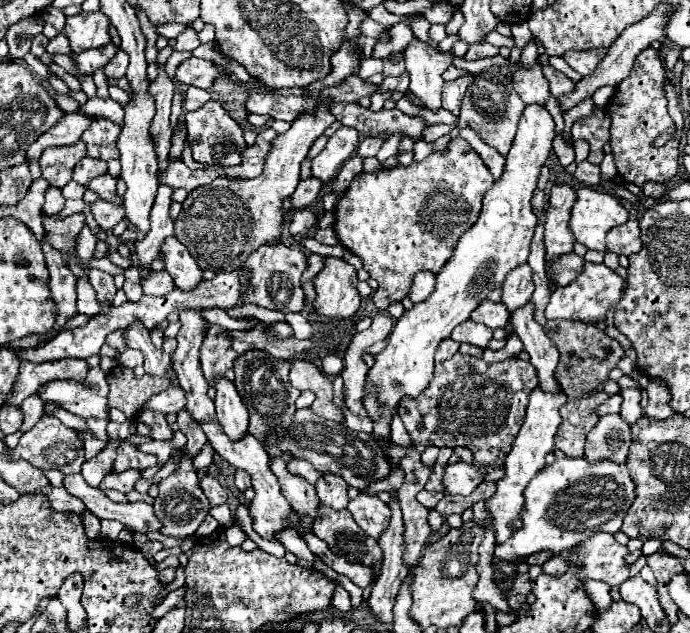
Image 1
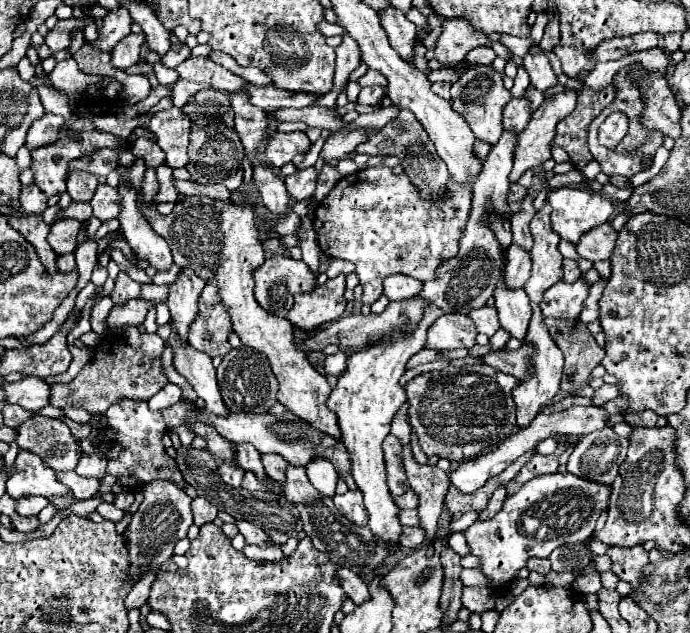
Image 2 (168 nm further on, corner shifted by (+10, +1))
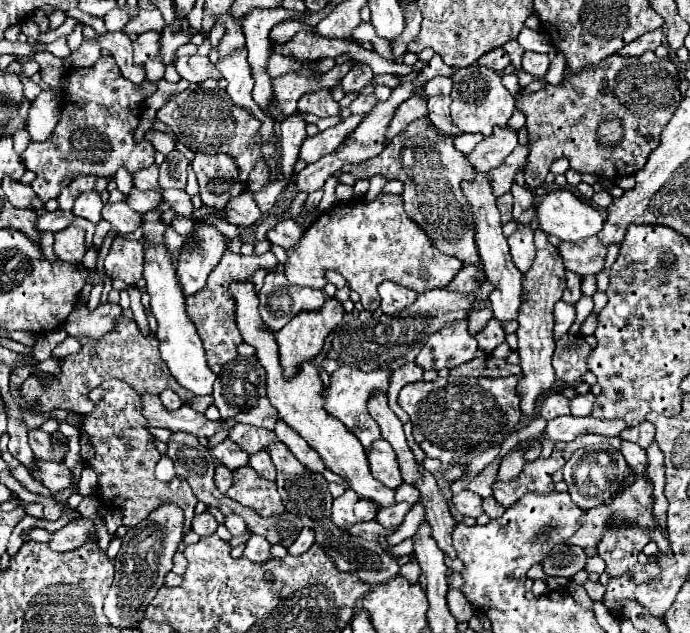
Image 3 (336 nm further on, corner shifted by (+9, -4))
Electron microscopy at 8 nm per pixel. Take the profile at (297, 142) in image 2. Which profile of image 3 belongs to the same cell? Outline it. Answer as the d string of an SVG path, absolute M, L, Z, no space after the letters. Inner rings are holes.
M351 115L349 119L343 119L341 123L337 123L335 127L329 127L315 137L307 137L299 149L299 161L313 163L313 161L321 159L323 155L333 153L339 147L339 143L343 141L343 137L361 123L361 119L363 119L363 115Z

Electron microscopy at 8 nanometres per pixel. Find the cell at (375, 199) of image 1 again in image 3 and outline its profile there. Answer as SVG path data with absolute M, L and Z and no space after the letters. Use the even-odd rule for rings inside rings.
M381 191L373 201L343 201L321 213L305 231L301 243L289 251L285 275L291 283L323 289L327 283L323 273L335 269L347 279L351 289L361 295L363 309L377 311L379 283L393 281L425 293L445 287L445 283L457 275L461 265L463 263L457 257L437 251L425 229L407 217L401 195L387 195Z

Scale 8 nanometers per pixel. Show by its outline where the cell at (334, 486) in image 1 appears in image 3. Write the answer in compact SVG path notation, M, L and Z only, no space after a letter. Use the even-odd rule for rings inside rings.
M277 421L275 425L275 435L291 449L291 453L313 473L323 473L325 465L323 459L319 457L319 453L303 439L299 437L291 427L287 427L283 421Z

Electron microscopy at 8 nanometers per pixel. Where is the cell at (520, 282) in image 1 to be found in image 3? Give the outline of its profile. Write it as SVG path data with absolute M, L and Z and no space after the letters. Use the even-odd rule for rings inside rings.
M531 207L527 211L527 215L523 215L517 223L519 223L519 229L509 237L509 247L511 247L511 257L513 257L513 263L515 267L521 271L521 273L527 273L533 259L535 259L535 245L533 245L533 231L527 227L529 221L533 219L533 213L535 213L535 207Z

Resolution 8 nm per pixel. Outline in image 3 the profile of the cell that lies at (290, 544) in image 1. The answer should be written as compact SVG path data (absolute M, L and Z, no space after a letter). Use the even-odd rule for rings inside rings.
M227 515L227 517L225 517L225 527L229 529L231 535L237 535L237 537L247 533L247 525L245 525L245 521L243 521L241 517L237 517L237 515Z

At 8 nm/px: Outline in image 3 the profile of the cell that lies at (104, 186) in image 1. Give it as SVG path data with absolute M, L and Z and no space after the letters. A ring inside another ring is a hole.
M105 201L103 205L103 219L111 223L113 229L119 233L133 233L139 227L141 215L135 213L127 203L109 203Z

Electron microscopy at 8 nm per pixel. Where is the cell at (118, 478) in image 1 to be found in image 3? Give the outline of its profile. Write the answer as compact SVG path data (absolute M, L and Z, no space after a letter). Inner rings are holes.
M37 461L37 471L33 471L31 475L33 479L41 481L51 493L71 489L77 483L73 471L65 463L39 463Z

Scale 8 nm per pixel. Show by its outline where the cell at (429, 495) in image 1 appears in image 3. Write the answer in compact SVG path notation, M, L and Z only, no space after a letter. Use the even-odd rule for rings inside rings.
M403 483L401 487L397 487L397 489L395 489L395 501L397 501L397 503L405 501L405 503L413 505L419 497L421 497L421 493L419 493L419 489L417 489L417 487L413 487L413 485Z

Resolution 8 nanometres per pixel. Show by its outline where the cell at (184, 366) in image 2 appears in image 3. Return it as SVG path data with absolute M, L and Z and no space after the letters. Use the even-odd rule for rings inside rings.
M157 211L145 213L143 219L145 219L143 235L149 241L149 245L145 247L143 279L147 281L147 293L151 295L151 311L157 319L157 323L159 323L159 329L157 329L155 337L159 339L161 357L167 363L167 367L171 369L171 375L185 389L189 389L195 395L211 395L213 393L213 381L217 379L217 375L207 365L207 355L205 355L201 337L197 335L193 323L189 323L189 317L185 313L185 297L181 295L181 287L177 287L175 269L173 269L171 257L169 257L169 251L163 245L165 225L159 223L159 213Z

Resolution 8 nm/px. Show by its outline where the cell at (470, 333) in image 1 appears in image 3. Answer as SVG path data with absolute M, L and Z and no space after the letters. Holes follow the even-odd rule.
M457 319L429 335L415 361L423 369L453 369L455 365L471 361L475 349L477 341L469 333L469 321Z

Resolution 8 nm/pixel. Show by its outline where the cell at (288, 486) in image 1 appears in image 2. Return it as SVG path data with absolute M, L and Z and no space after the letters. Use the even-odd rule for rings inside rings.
M236 444L236 462L240 468L244 470L252 470L260 480L266 478L266 472L264 472L264 466L260 462L260 452L254 448L254 446L240 446Z

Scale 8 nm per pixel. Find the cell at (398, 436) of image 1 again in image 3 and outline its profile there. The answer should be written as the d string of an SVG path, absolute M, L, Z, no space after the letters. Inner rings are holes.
M379 439L377 443L373 443L373 449L367 453L369 457L369 467L371 473L389 489L395 489L403 483L399 467L397 467L397 457L393 447L389 447L389 443L385 439Z

